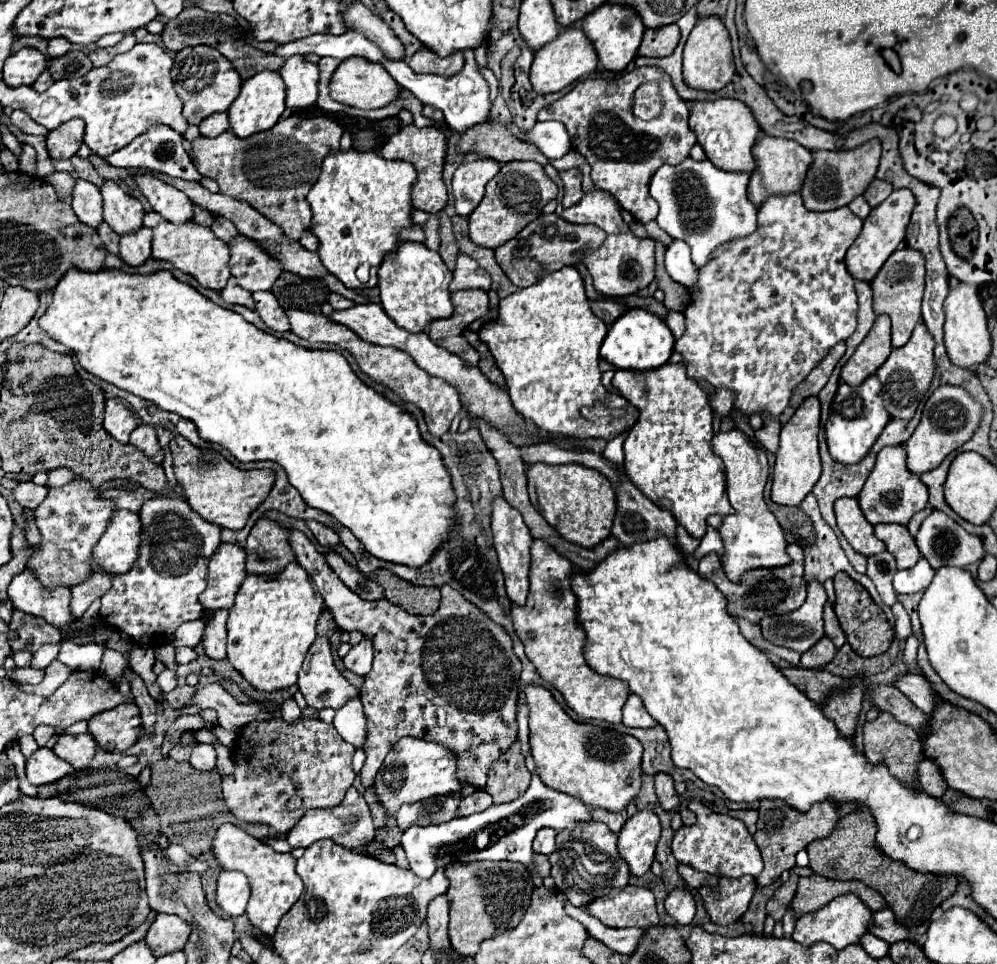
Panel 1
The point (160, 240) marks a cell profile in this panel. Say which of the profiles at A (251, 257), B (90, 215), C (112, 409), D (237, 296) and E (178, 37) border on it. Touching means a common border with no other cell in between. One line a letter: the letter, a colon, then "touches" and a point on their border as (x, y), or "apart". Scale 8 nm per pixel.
A: touches (229, 259)
B: apart
C: apart
D: touches (226, 284)
E: apart

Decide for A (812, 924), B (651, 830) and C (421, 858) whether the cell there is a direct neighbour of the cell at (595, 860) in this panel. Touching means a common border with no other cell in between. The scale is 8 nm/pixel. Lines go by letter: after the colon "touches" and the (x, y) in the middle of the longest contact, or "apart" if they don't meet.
A: apart
B: touches (621, 857)
C: touches (575, 826)

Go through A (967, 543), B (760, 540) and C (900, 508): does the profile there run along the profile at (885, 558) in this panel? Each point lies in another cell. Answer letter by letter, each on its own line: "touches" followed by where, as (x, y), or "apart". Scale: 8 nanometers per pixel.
A: apart
B: apart
C: apart

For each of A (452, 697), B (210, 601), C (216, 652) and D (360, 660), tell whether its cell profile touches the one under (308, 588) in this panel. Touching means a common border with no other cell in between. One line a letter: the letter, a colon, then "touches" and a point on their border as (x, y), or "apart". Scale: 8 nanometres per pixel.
A: touches (313, 582)
B: touches (236, 592)
C: touches (226, 634)
D: apart

